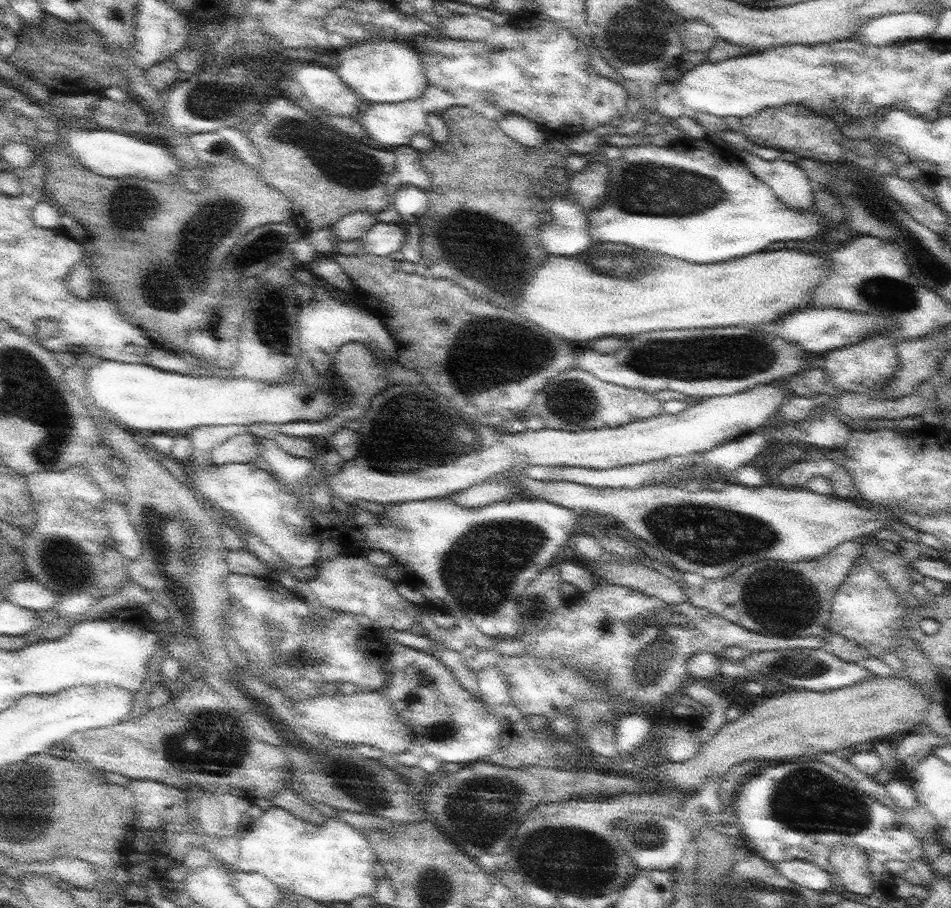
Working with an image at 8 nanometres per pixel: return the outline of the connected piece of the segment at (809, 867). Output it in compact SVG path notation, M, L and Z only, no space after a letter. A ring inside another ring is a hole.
M794 859L777 864L777 869L788 880L810 890L828 890L832 886L832 873L816 866L813 862Z

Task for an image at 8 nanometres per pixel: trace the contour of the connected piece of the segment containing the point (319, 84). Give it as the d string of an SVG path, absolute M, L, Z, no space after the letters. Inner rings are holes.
M326 65L302 66L296 70L296 80L303 87L303 92L308 101L312 103L314 110L320 108L328 114L355 118L363 108L364 103L361 96L340 78L336 68Z

